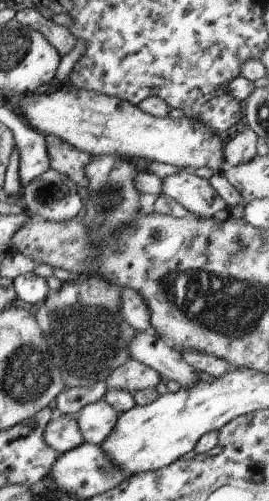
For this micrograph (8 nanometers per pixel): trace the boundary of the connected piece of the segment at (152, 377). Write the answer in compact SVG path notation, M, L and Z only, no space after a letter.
M130 358L120 367L116 367L104 382L108 388L124 390L133 394L146 388L155 388L160 381L162 380L156 371Z

